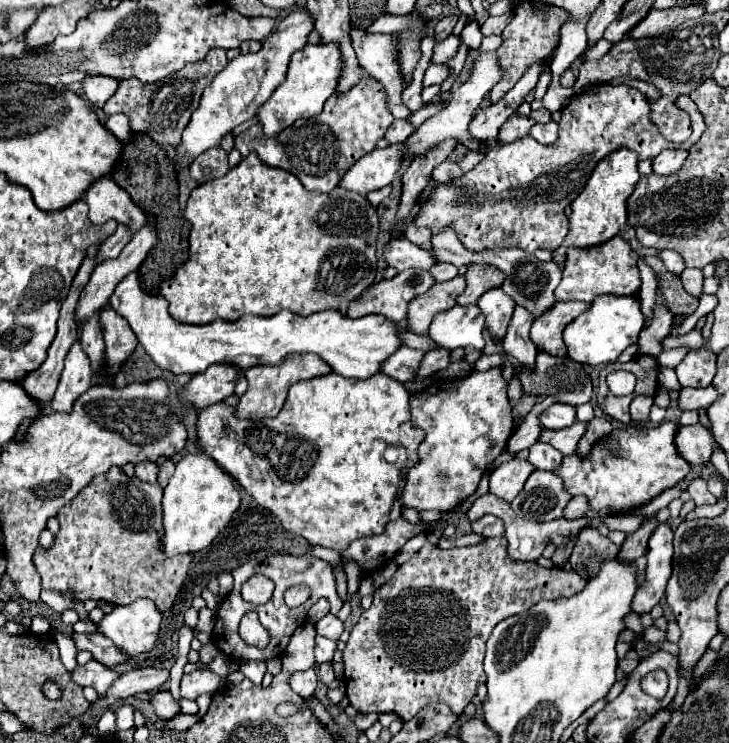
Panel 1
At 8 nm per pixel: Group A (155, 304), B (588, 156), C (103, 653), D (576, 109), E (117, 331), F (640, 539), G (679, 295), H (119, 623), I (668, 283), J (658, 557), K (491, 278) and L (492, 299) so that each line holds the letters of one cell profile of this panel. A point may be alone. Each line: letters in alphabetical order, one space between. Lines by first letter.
A
B D
C
E
F
G I
H
J
K
L

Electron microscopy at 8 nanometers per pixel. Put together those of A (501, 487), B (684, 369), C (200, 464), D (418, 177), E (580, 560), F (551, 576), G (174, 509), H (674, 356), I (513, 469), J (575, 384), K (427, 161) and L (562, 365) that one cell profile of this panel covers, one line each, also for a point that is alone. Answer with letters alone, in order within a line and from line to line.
A I
B
C G
D K
E
F
H
J L

